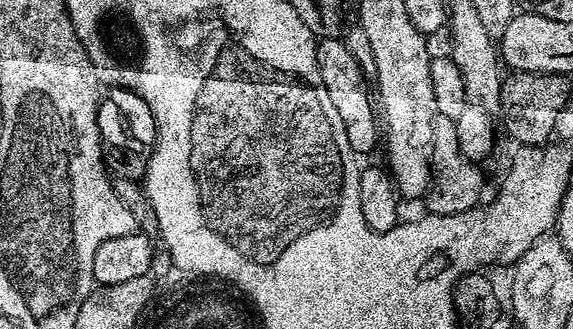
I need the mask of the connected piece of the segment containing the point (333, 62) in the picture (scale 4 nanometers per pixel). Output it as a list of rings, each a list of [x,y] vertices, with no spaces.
[[[325,37],[318,42],[317,64],[321,80],[327,89],[327,97],[331,97],[331,105],[335,105],[335,109],[339,112],[339,121],[343,121],[343,129],[347,133],[351,149],[358,156],[367,154],[376,141],[378,144],[379,121],[375,116],[371,87],[365,74],[361,72],[361,66],[355,61],[355,57],[351,57],[351,49],[347,49],[345,42],[337,37]]]

